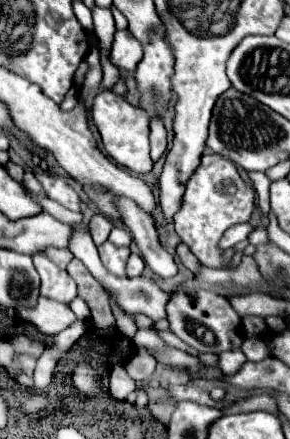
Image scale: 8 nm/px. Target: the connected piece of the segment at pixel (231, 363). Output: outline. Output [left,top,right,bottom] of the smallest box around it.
[219,351,247,375]

